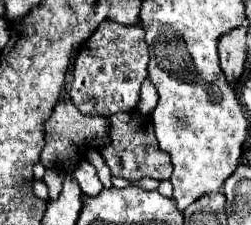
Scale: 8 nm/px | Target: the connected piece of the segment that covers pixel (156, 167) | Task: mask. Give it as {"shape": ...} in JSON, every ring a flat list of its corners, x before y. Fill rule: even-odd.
{"shape":[[139,111,115,113,111,117,109,137,111,143,101,149,101,155,105,157,111,175,123,177,127,181,139,181,143,177,151,177,157,181,171,179,171,157,167,157,167,153,163,153,155,141,155,133,151,129,151,115,143,115]]}

